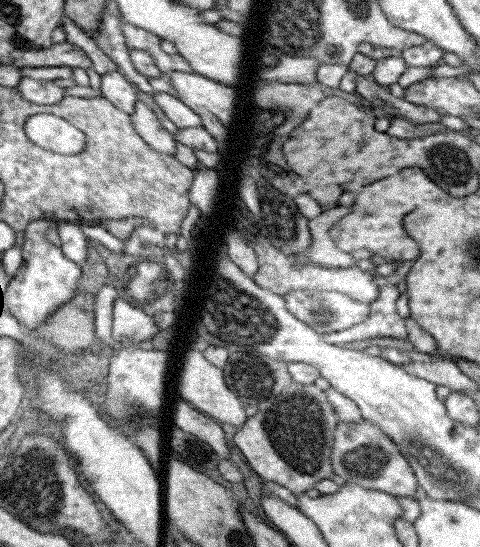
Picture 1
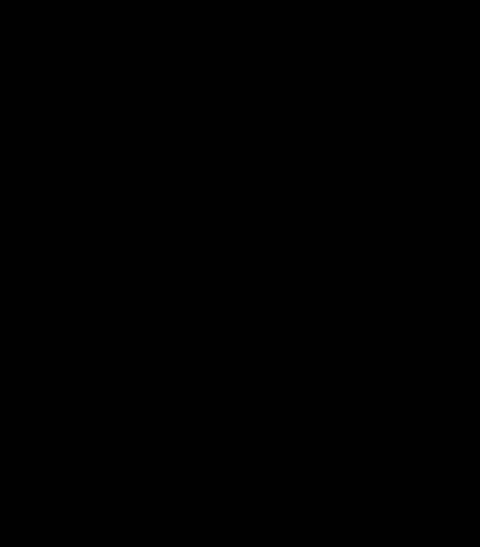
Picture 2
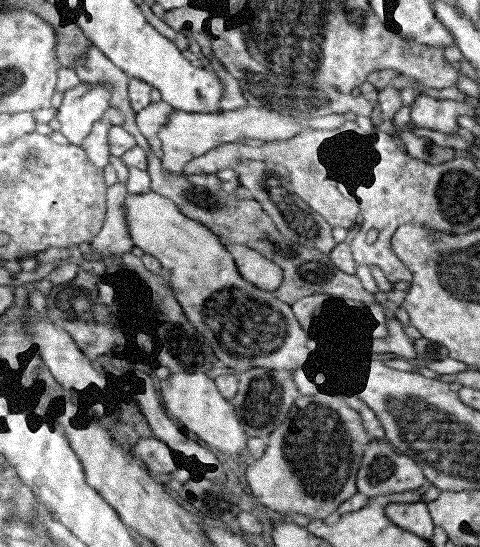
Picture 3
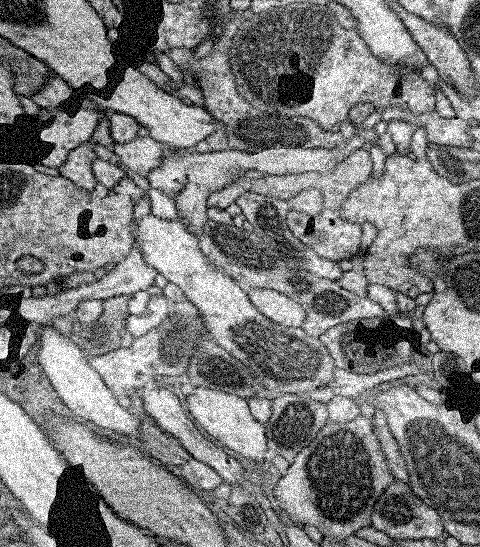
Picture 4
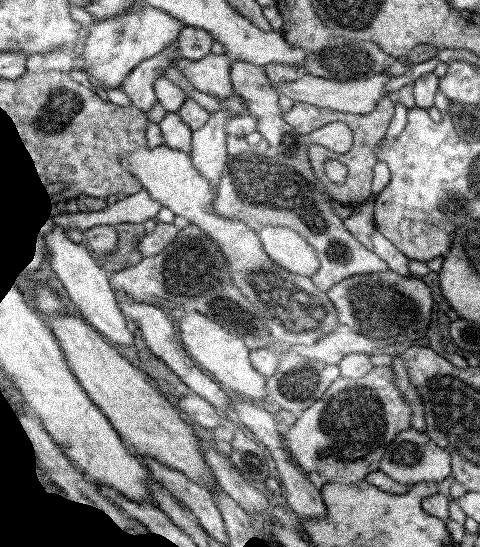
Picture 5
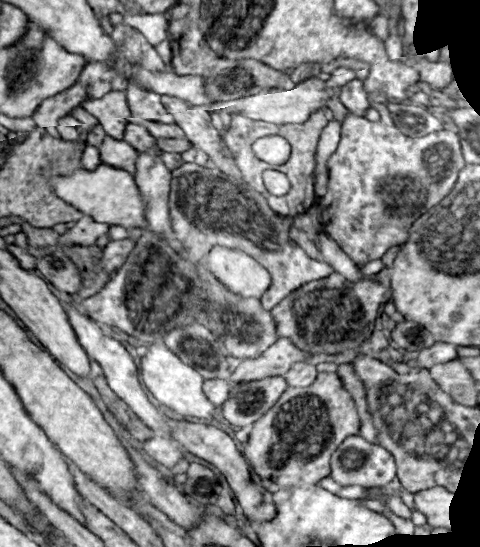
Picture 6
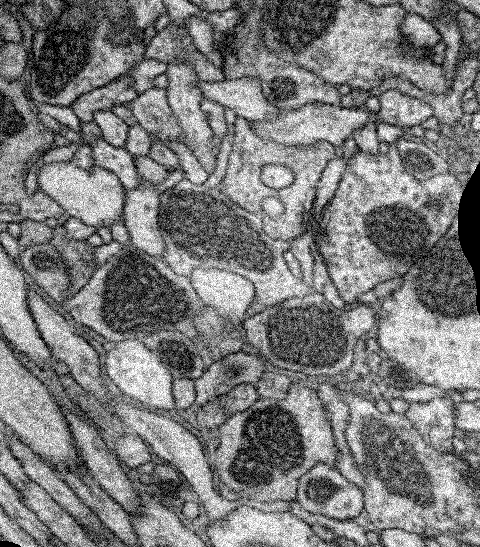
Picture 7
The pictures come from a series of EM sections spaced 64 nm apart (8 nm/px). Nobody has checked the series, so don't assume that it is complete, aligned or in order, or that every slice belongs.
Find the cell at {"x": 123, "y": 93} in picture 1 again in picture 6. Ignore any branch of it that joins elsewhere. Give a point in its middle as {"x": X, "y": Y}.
{"x": 38, "y": 66}

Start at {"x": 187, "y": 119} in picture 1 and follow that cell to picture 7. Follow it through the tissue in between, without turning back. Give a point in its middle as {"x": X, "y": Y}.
{"x": 115, "y": 131}

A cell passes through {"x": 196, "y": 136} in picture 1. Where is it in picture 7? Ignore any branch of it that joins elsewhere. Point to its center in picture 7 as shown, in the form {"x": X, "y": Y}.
{"x": 138, "y": 140}

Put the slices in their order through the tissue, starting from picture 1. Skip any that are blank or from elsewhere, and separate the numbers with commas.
1, 3, 4, 5, 6, 7

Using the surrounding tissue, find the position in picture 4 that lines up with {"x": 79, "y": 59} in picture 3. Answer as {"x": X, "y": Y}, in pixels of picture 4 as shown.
{"x": 50, "y": 96}

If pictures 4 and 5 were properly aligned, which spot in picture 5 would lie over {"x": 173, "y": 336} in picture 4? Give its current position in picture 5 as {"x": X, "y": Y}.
{"x": 178, "y": 265}

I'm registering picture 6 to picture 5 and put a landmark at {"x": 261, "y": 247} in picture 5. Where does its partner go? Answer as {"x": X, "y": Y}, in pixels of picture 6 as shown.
{"x": 212, "y": 265}

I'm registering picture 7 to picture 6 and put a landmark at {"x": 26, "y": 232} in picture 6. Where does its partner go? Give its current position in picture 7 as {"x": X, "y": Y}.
{"x": 16, "y": 223}

